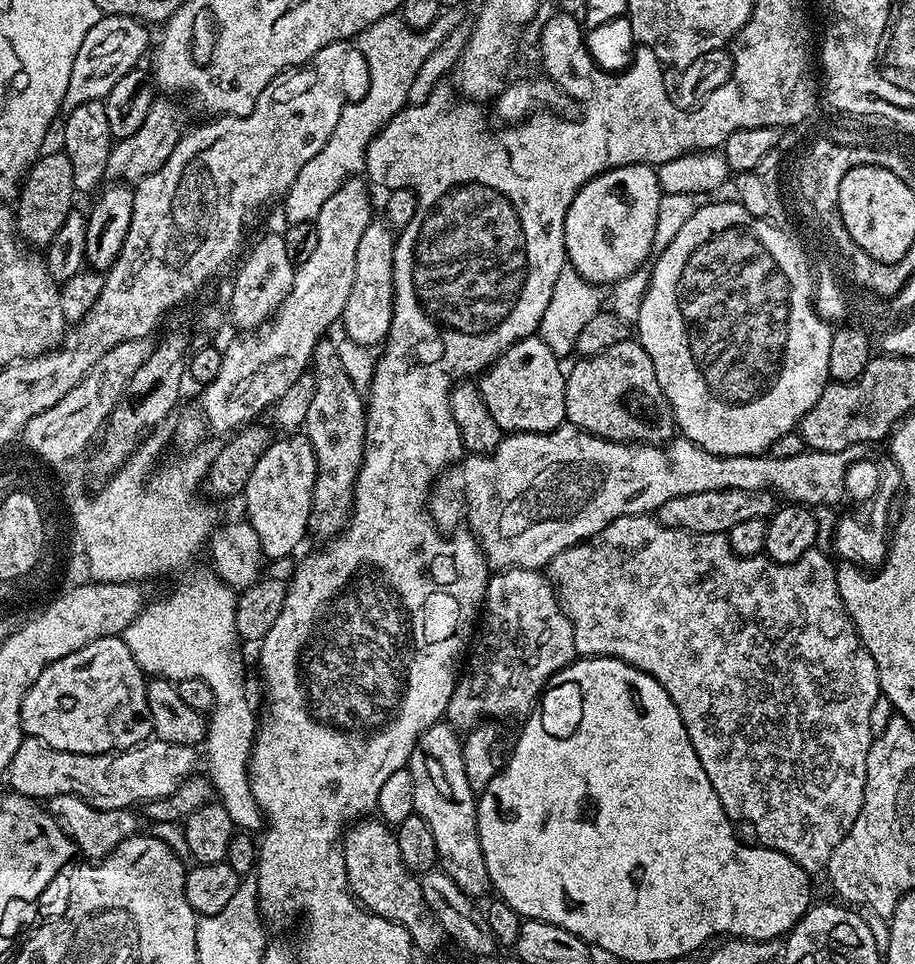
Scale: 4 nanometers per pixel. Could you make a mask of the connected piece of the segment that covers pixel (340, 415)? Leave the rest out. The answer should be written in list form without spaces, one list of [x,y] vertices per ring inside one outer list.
[[[321,338],[314,346],[310,375],[316,379],[316,389],[302,432],[308,437],[316,455],[316,489],[312,498],[317,509],[329,508],[336,512],[351,505],[360,463],[364,460],[366,402],[361,389],[356,388],[342,368],[337,345],[331,344],[328,338]]]

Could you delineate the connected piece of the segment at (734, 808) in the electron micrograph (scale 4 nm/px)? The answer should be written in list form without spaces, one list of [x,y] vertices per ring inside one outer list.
[[[645,514],[643,516],[623,516],[614,522],[610,522],[610,526],[603,528],[591,540],[583,540],[582,543],[576,544],[572,548],[567,548],[562,554],[558,554],[552,559],[550,565],[551,579],[558,589],[558,595],[563,603],[564,610],[568,613],[568,617],[572,623],[574,646],[576,647],[577,653],[584,658],[611,656],[613,660],[621,660],[653,676],[666,690],[666,694],[670,694],[670,698],[674,702],[674,706],[678,710],[682,722],[686,726],[686,734],[690,738],[690,742],[694,746],[694,750],[698,754],[698,758],[702,762],[702,766],[706,770],[706,774],[718,794],[718,798],[724,803],[724,812],[735,821],[748,822],[754,828],[754,832],[760,840],[758,842],[763,847],[772,848],[776,852],[786,854],[796,864],[801,864],[809,874],[816,874],[819,868],[821,871],[822,865],[830,858],[830,854],[836,849],[840,839],[852,828],[852,824],[858,818],[860,808],[864,805],[866,758],[868,757],[868,751],[874,739],[874,728],[872,732],[872,711],[876,708],[876,699],[879,701],[882,696],[878,666],[874,662],[874,658],[870,658],[870,654],[865,650],[864,644],[860,641],[860,635],[856,633],[856,628],[848,616],[848,611],[845,610],[844,604],[840,600],[840,591],[838,590],[838,582],[836,581],[837,565],[835,563],[831,564],[818,551],[811,550],[802,554],[793,564],[776,564],[775,561],[769,559],[764,554],[758,556],[735,556],[731,550],[731,546],[726,542],[726,536],[723,532],[719,532],[718,534],[698,534],[697,532],[688,532],[685,528],[666,528],[656,519],[655,515]]]

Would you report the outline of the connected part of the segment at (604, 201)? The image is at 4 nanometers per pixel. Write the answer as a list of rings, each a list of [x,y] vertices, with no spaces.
[[[627,164],[621,168],[611,168],[588,181],[578,195],[572,197],[572,205],[564,219],[564,255],[571,271],[591,284],[612,286],[617,280],[626,278],[635,268],[641,267],[645,263],[644,259],[648,255],[651,257],[654,252],[661,195],[657,169],[647,164]]]

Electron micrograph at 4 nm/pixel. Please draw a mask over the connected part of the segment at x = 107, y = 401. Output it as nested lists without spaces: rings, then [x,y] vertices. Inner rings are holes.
[[[149,337],[130,339],[119,343],[114,349],[108,350],[91,367],[82,382],[74,386],[73,390],[60,398],[54,406],[35,415],[23,428],[20,442],[25,448],[36,454],[39,461],[47,465],[65,465],[78,455],[88,444],[88,440],[103,429],[109,414],[123,399],[127,391],[127,384],[135,370],[152,353],[154,344]]]

